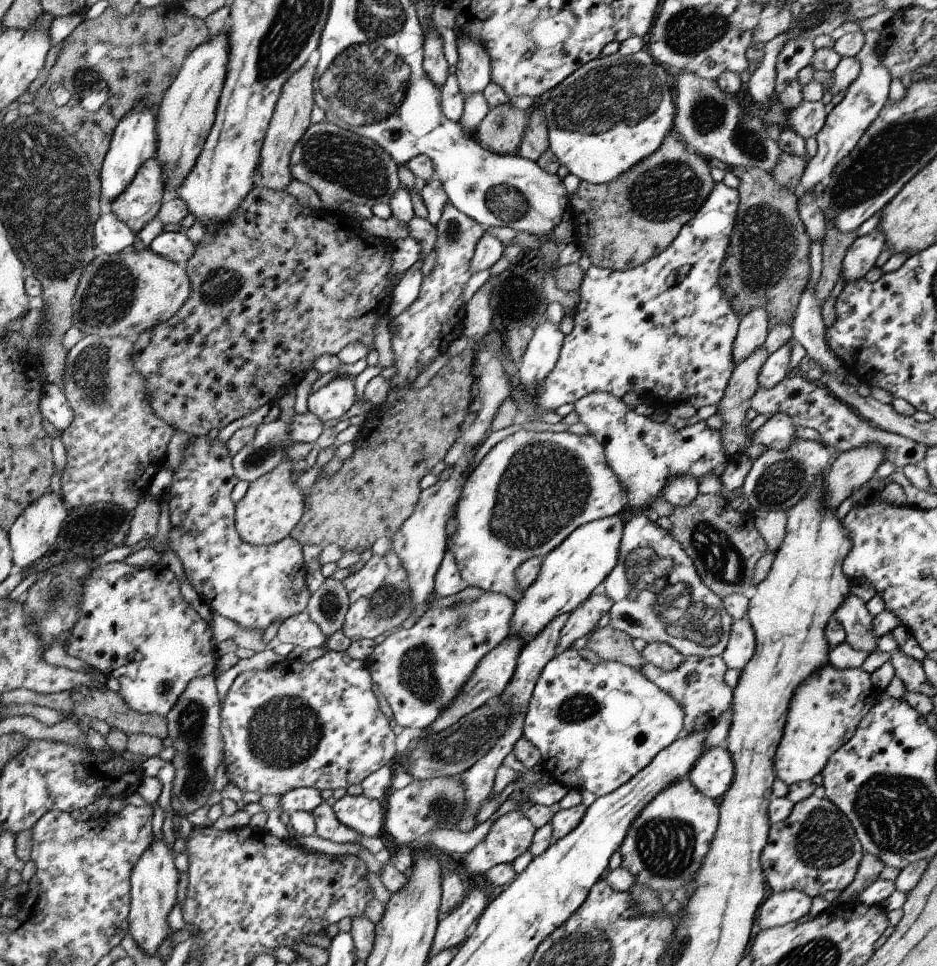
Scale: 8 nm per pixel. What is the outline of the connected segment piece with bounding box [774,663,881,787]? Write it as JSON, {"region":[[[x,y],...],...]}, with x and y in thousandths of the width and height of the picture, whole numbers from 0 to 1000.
{"region":[[[886,686],[856,706],[845,720],[841,745],[827,781],[827,801],[841,815],[862,810],[875,802],[888,781],[911,760],[920,743],[937,727],[940,718],[928,705],[930,698],[920,692],[894,694]]]}

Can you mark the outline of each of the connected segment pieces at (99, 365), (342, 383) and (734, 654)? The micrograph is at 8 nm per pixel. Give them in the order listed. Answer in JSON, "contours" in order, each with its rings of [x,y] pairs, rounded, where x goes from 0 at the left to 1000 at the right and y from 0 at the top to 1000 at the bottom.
{"contours":[[[[90,347],[73,363],[69,383],[68,407],[77,420],[77,439],[68,445],[66,459],[70,463],[70,482],[66,489],[66,513],[74,527],[111,520],[128,524],[130,528],[144,529],[147,518],[158,509],[158,503],[175,478],[179,458],[186,449],[166,429],[158,416],[156,395],[145,381],[145,359],[142,351]]],[[[360,389],[342,404],[331,408],[328,425],[333,427],[344,438],[365,432],[378,418],[378,393]]],[[[794,638],[792,642],[782,644],[779,660],[769,681],[773,683],[776,693],[782,692],[792,696],[794,689],[797,689],[805,679],[806,670],[805,652],[803,652],[800,642]]]]}

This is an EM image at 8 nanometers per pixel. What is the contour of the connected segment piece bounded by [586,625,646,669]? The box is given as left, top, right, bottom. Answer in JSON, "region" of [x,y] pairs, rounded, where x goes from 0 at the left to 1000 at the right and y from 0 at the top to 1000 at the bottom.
{"region":[[[636,650],[628,659],[625,670],[636,676],[640,683],[658,684],[684,693],[689,687],[688,679],[677,671],[676,660],[667,654],[652,650]]]}

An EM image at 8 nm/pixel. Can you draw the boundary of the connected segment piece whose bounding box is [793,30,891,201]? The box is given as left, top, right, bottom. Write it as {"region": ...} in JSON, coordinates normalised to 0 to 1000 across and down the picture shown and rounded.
{"region":[[[927,31],[923,35],[922,49],[914,58],[914,61],[918,64],[918,77],[903,93],[899,106],[890,110],[888,116],[884,118],[877,135],[871,139],[873,157],[871,157],[869,164],[861,168],[858,180],[854,182],[846,198],[852,208],[858,201],[869,199],[869,195],[873,193],[872,190],[882,189],[888,180],[888,176],[890,176],[890,172],[894,172],[907,159],[922,137],[926,135],[928,128],[935,124],[941,112],[947,108],[951,81],[950,75],[946,72],[946,68],[937,60],[936,46],[939,36],[940,33],[937,33],[937,31]]]}

